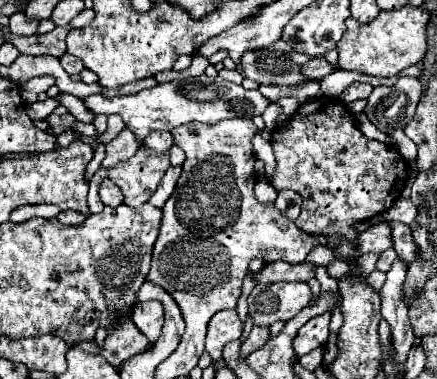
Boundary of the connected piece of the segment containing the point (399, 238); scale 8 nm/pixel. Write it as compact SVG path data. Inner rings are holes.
M391 224L391 234L393 234L393 250L397 252L397 256L405 262L413 260L417 254L417 246L411 240L411 230L407 224Z

